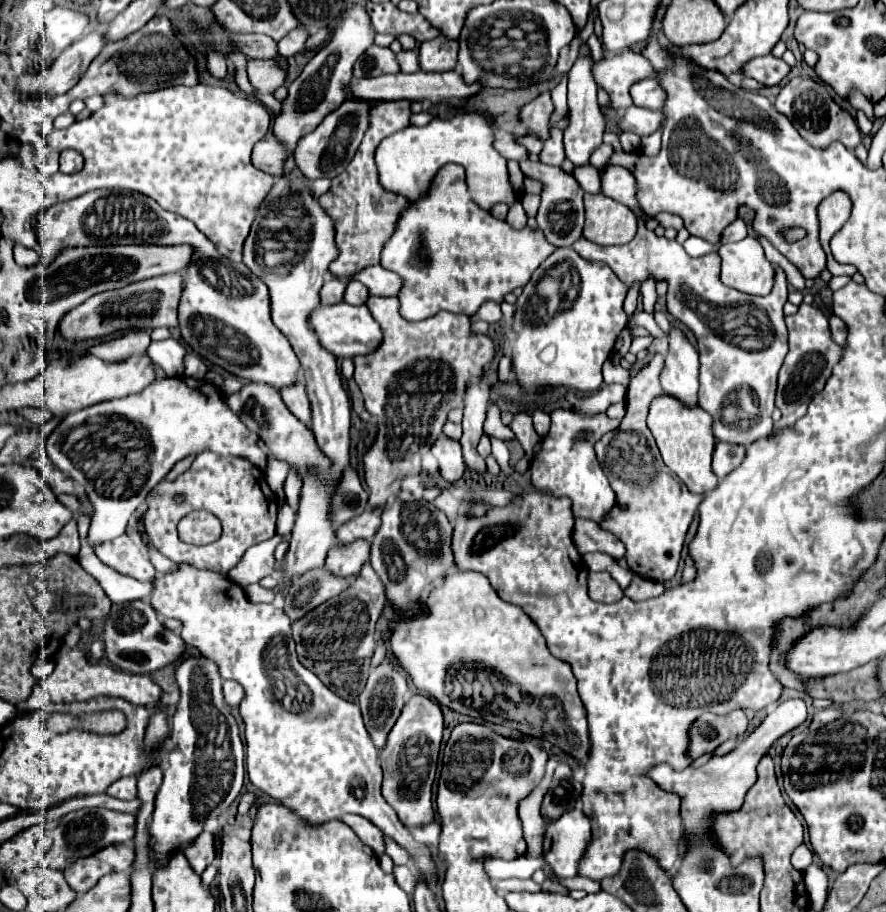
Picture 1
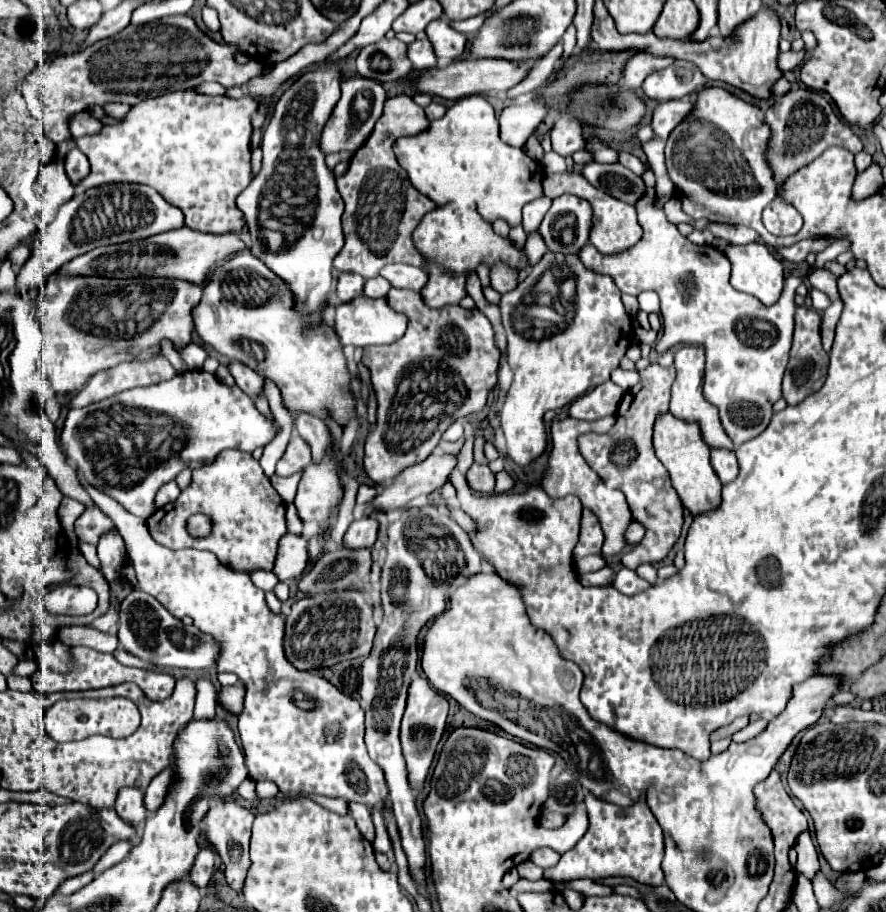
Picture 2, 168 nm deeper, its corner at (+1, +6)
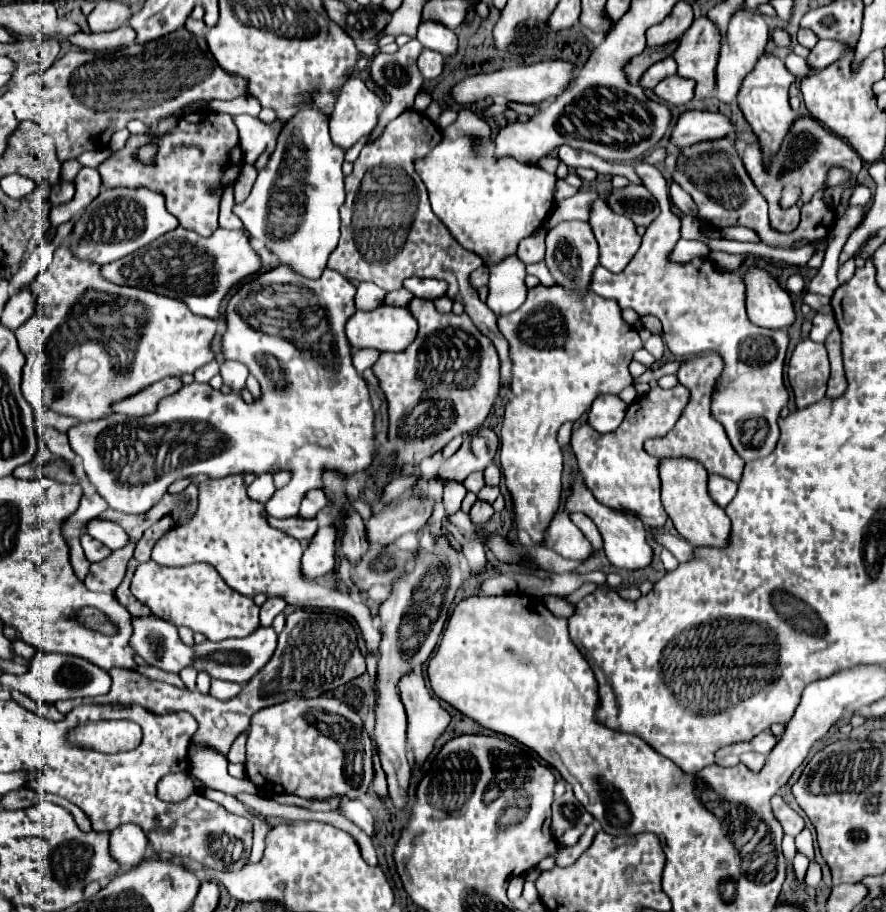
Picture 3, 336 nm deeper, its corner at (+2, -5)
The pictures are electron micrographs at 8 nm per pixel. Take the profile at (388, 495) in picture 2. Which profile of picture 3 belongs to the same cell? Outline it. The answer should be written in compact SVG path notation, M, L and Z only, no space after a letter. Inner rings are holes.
M481 428L479 434L467 434L461 448L437 470L437 478L445 482L463 482L471 472L485 470L493 462L499 438L493 430ZM477 440L477 442L475 442Z

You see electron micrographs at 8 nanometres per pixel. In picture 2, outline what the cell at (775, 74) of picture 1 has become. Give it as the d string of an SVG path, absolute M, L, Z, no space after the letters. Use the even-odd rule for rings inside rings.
M802 49L802 51L780 53L780 57L778 57L778 67L782 67L784 73L786 73L786 71L792 71L792 69L796 69L798 65L802 65L804 57L806 57L806 49Z

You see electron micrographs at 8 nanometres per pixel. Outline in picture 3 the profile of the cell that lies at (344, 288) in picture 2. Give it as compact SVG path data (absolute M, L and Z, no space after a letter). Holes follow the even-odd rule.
M359 282L357 294L355 294L355 306L359 310L373 310L383 304L385 294L387 292L381 290L379 286L375 286L373 282Z

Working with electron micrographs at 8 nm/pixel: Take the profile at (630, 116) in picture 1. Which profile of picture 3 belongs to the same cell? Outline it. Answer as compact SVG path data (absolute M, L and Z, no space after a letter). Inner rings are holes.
M687 110L683 114L679 114L677 124L671 132L669 144L677 150L693 146L701 140L715 140L715 138L723 138L727 134L733 134L733 124L721 116L721 114L713 114L713 112L701 112L701 110Z

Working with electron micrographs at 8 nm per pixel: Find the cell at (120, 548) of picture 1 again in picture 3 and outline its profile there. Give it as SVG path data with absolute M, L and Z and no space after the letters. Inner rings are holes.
M89 534L81 536L81 546L85 550L85 556L89 562L98 562L107 557L111 550L97 540L93 540Z

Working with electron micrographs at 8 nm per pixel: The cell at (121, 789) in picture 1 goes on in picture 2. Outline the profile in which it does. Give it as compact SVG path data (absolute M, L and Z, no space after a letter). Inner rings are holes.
M128 789L118 793L114 809L118 811L118 817L126 823L138 827L146 821L146 807L144 807L144 793L138 789Z

